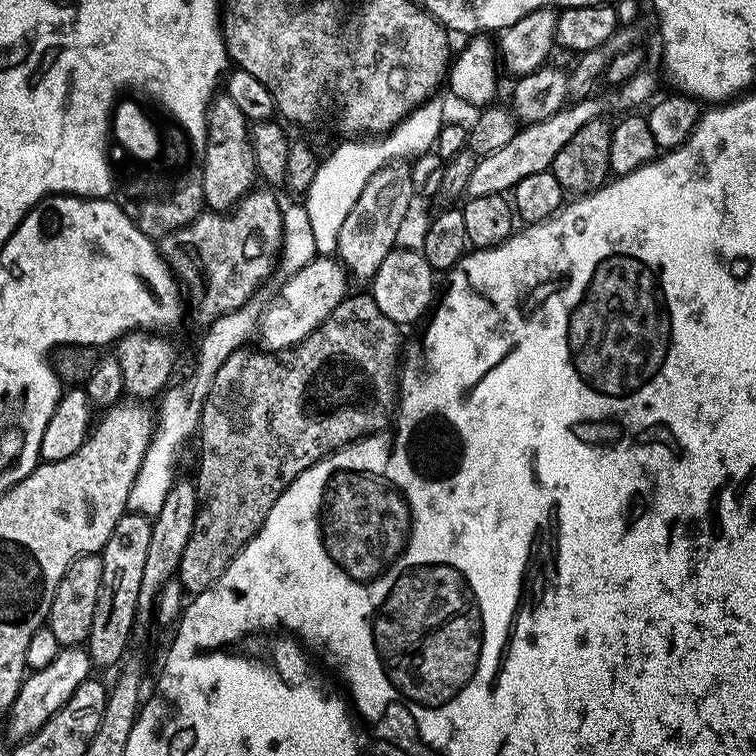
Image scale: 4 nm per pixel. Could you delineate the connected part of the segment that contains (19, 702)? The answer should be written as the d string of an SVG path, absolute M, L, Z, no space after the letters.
M64 646L61 647L58 658L44 666L29 671L20 684L18 694L12 703L12 711L6 717L8 723L8 736L12 742L19 742L33 736L66 702L70 702L70 694L82 686L84 680L89 679L94 665L88 657L87 647Z

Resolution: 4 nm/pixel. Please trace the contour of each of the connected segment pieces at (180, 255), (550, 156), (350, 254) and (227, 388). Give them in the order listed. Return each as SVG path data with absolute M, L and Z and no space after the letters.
M253 187L235 208L223 214L205 210L194 222L190 222L190 226L159 241L160 255L172 269L177 281L182 282L186 289L186 304L190 309L190 316L193 316L200 326L210 325L219 316L230 314L248 303L257 295L260 283L272 271L277 271L280 244L284 241L284 213L275 194L268 188L260 187Z
M643 68L617 88L610 88L607 89L608 92L600 94L598 92L582 101L569 103L542 122L523 125L514 134L514 138L506 142L506 146L494 150L494 154L486 154L477 159L474 174L470 174L470 182L466 182L464 196L486 198L511 193L516 184L522 182L522 178L527 178L529 174L549 171L554 158L558 158L558 150L562 150L562 146L566 146L566 142L570 142L570 138L574 138L574 134L578 134L578 130L586 126L586 122L609 117L614 112L615 114L630 112L639 109L636 107L644 103L647 105L655 97L657 86L658 80L655 74L650 68Z
M407 163L387 164L374 174L374 178L370 178L370 182L366 182L366 190L358 194L358 202L354 202L346 222L342 222L342 230L338 230L338 246L335 250L335 255L353 281L371 281L378 266L382 266L382 258L386 258L386 254L397 247L396 235L408 216L408 203L411 200L414 200L414 193Z
M348 294L344 297L344 301L338 306L334 306L334 310L329 316L317 326L305 340L293 344L290 348L283 348L277 352L270 352L267 350L255 350L251 352L251 347L245 346L238 349L234 354L230 354L230 358L226 358L226 362L222 362L222 366L218 369L218 374L214 374L214 382L210 386L210 390L204 399L204 405L200 411L200 422L198 425L198 437L200 436L200 465L196 468L196 476L194 475L194 483L196 485L196 517L194 518L194 530L190 530L190 542L186 542L186 550L182 550L182 558L180 559L180 566L178 569L178 583L185 593L195 594L204 592L209 586L216 583L216 579L223 574L226 566L230 566L230 562L242 551L245 546L251 542L252 537L259 532L261 526L264 524L264 519L270 514L270 510L274 506L274 502L278 502L278 498L288 489L290 482L294 482L294 478L298 478L298 474L305 472L310 466L314 466L324 456L329 456L331 452L338 451L339 448L345 448L347 444L352 444L356 440L361 440L363 436L372 436L376 432L389 427L390 421L393 419L396 405L398 403L398 369L402 359L402 344L400 348L400 332L402 332L401 325L395 324L390 318L386 318L386 314L382 314L382 310L378 310L378 302L374 302L371 294L364 294L364 296L354 296Z

